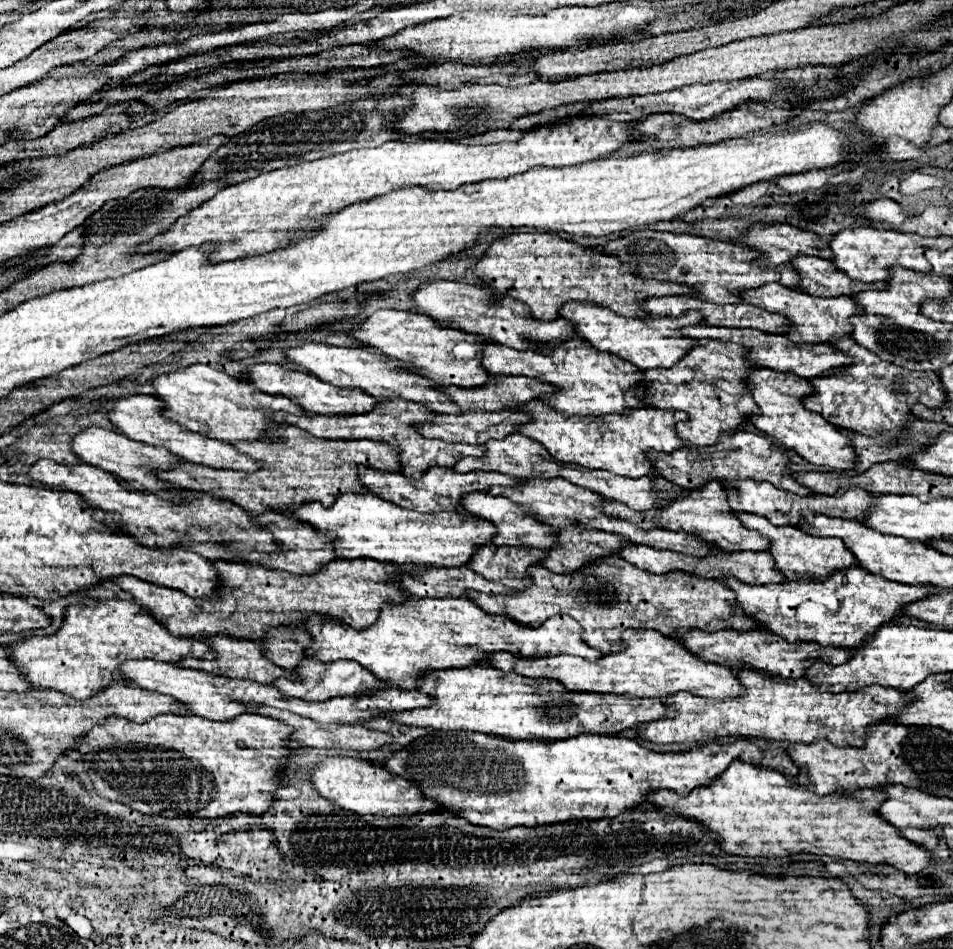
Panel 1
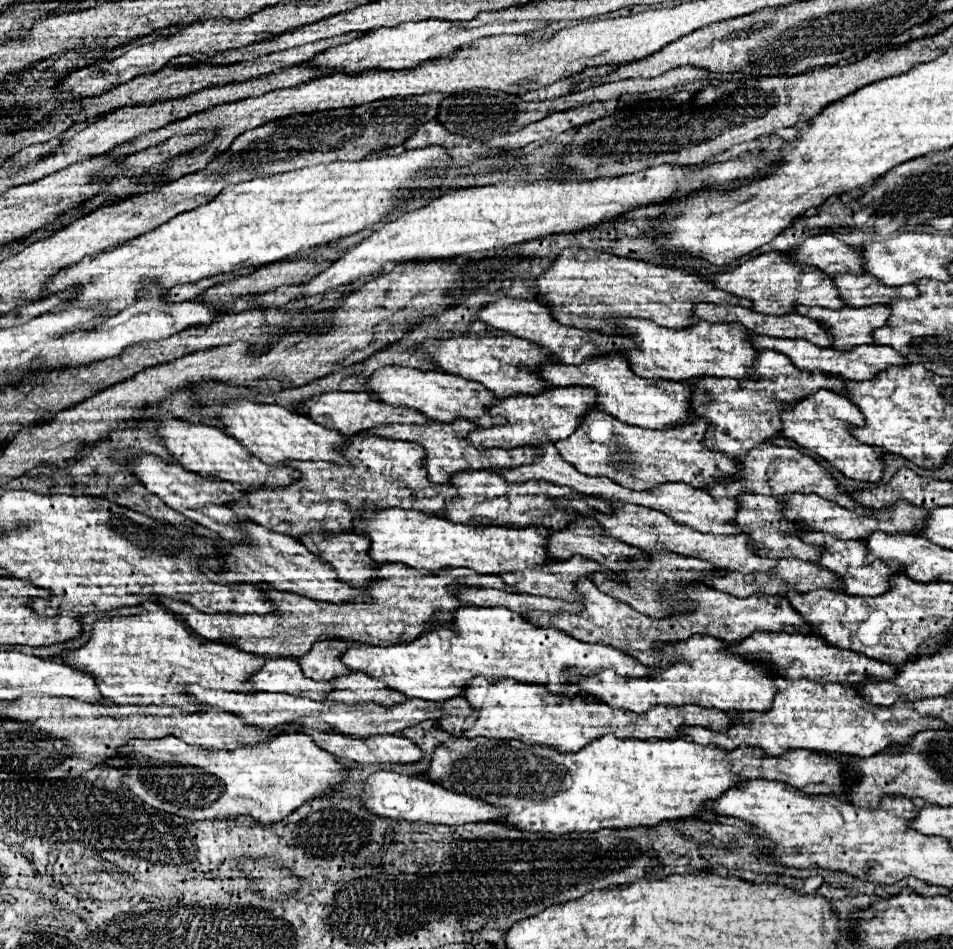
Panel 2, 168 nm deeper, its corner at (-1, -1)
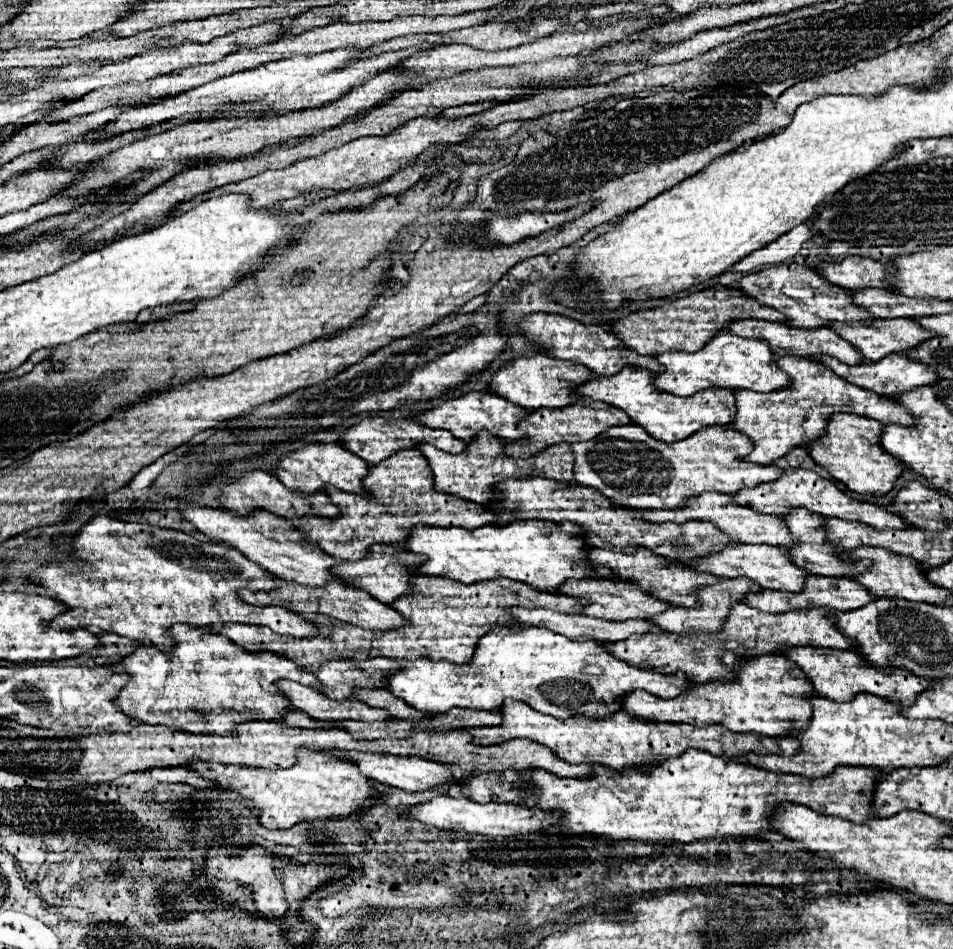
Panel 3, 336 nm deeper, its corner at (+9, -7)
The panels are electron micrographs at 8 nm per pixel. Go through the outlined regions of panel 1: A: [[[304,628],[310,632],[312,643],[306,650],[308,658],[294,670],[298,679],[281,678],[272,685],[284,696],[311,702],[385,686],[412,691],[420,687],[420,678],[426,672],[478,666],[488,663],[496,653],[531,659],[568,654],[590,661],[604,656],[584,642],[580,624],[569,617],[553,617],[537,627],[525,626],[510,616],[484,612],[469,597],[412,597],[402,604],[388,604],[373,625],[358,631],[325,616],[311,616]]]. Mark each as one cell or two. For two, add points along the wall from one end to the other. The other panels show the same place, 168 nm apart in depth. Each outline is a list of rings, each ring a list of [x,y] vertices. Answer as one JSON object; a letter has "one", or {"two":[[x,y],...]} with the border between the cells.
{"A":{"two":[[308,658],[311,657],[320,661],[333,661],[335,659],[358,661],[385,685]]}}

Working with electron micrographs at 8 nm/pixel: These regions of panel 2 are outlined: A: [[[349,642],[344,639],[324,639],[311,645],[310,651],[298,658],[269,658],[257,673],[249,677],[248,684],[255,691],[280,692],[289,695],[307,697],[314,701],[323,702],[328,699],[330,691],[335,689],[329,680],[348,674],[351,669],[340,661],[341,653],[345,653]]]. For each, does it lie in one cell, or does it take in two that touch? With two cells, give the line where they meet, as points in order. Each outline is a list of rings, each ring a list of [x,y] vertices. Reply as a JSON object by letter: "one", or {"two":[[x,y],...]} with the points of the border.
{"A":{"two":[[295,658],[301,671],[306,676],[316,680],[328,681]]}}

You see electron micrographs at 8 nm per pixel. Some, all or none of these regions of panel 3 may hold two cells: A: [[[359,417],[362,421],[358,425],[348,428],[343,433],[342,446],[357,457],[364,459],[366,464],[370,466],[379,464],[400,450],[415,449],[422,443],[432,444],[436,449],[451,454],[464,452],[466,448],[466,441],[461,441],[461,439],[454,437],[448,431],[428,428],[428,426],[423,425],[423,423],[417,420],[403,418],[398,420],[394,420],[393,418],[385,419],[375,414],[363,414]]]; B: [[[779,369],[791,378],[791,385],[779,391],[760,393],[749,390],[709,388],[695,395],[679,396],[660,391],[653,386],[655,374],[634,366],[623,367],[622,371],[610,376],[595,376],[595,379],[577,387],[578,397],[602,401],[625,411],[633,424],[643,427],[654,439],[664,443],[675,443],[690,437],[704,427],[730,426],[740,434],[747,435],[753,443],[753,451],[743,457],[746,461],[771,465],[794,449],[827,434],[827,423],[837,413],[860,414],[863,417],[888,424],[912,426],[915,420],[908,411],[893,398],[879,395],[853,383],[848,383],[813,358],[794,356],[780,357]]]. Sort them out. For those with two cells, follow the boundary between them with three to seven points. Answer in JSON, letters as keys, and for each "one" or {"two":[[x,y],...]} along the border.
{"A":"one","B":{"two":[[735,390],[736,413],[735,418],[729,425]]}}

